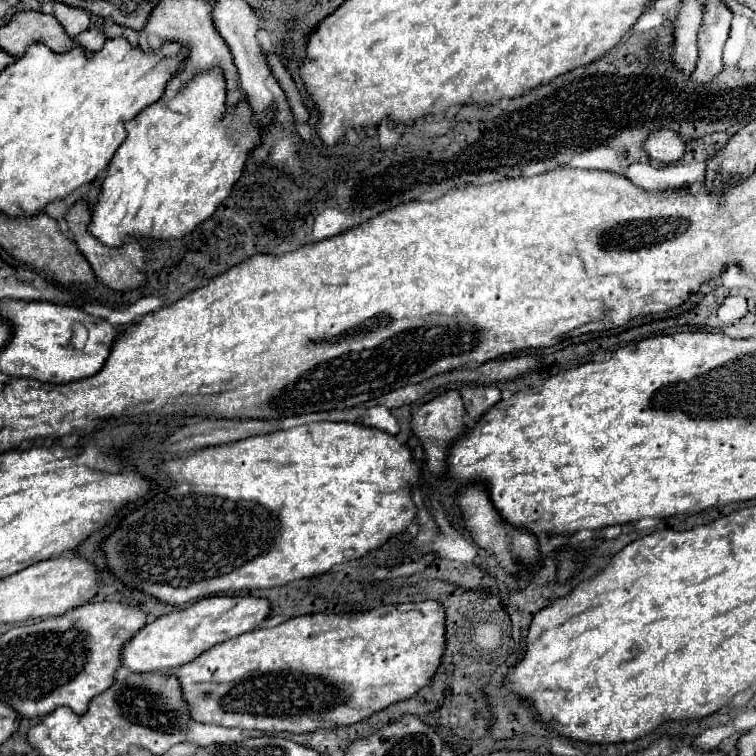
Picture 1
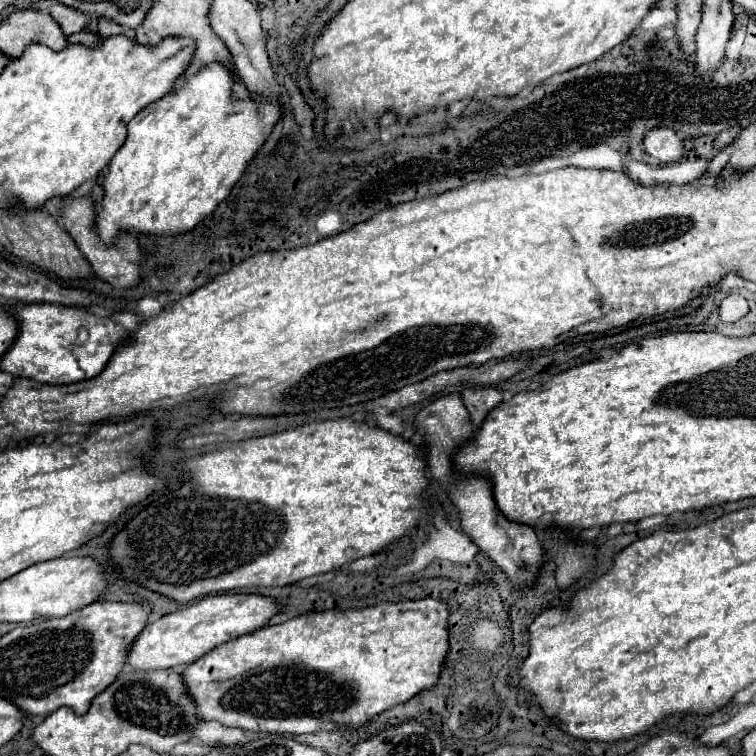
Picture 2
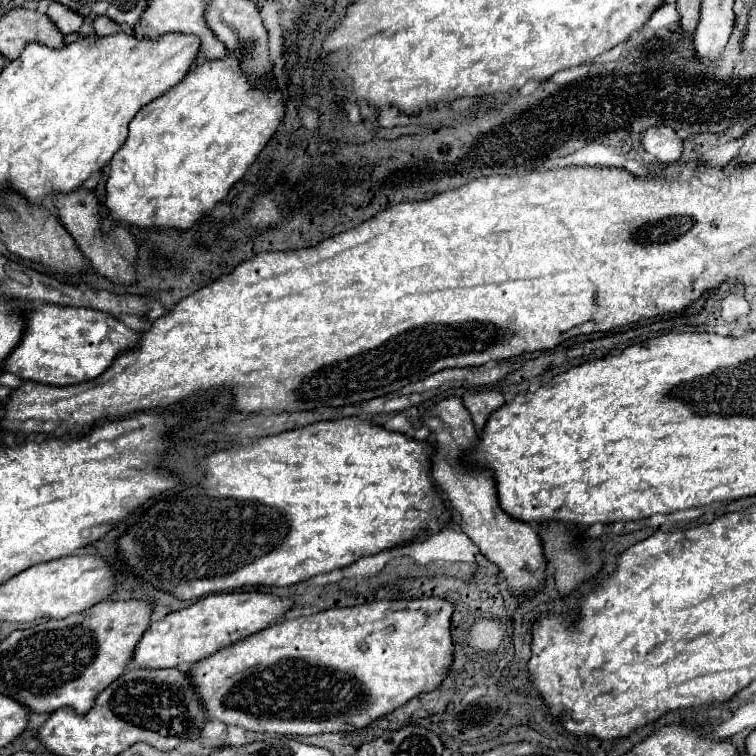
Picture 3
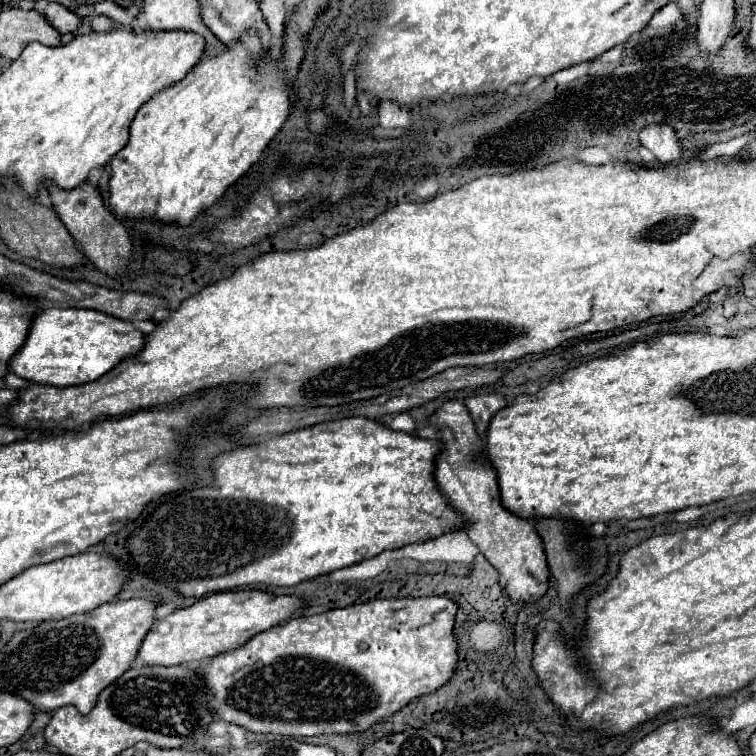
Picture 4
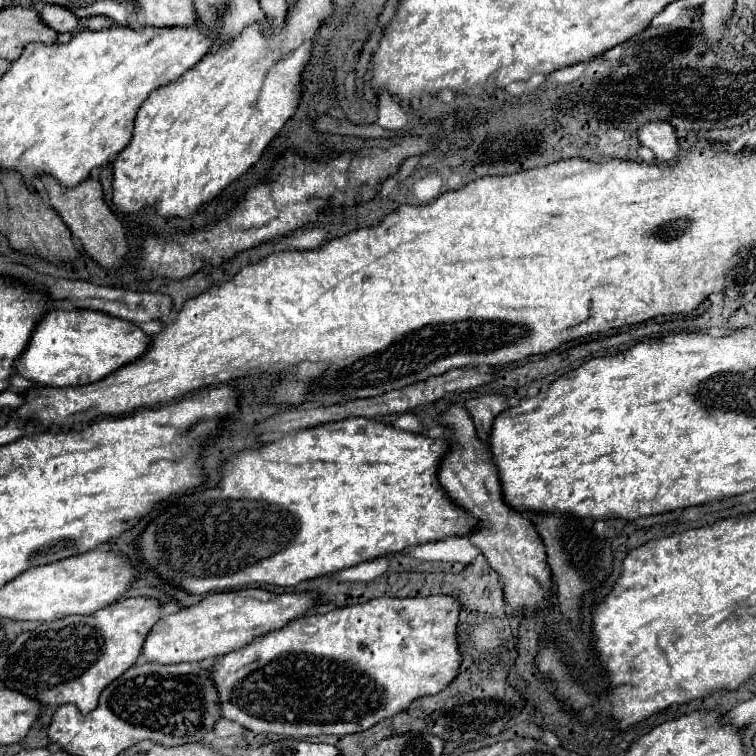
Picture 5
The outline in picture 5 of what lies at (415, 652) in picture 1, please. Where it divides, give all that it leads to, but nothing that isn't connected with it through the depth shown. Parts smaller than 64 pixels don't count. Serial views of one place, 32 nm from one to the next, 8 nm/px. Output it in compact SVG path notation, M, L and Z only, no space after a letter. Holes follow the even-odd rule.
M452 596L378 598L366 604L338 608L328 614L302 616L256 642L234 650L212 666L220 694L222 718L234 720L256 734L308 738L320 734L346 736L364 732L392 718L422 696L442 692L456 676L462 662L456 642L460 604Z

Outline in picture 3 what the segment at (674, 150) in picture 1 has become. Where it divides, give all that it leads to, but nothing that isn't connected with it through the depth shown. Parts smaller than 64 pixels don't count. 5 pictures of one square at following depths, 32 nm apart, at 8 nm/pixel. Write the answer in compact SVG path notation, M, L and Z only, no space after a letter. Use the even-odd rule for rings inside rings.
M652 126L640 134L642 146L656 156L660 164L678 162L682 156L682 140L670 126Z

